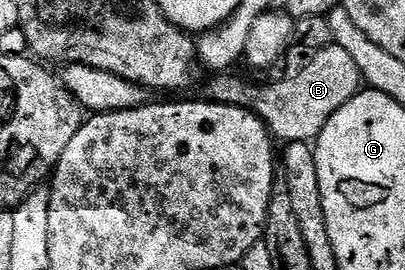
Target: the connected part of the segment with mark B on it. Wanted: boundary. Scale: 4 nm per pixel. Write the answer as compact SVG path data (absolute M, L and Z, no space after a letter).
M335 44L322 48L317 54L312 55L293 74L296 74L293 78L280 78L277 82L266 83L265 86L255 86L254 83L239 78L236 72L217 73L208 78L210 80L207 97L211 101L221 102L227 106L241 106L243 110L251 110L253 114L257 114L264 121L268 133L272 135L273 139L280 141L281 138L281 143L311 143L322 132L322 128L326 128L326 120L330 120L330 116L334 116L334 112L338 112L338 108L342 108L342 104L346 104L355 94L360 93L362 79L358 72L358 64L354 64L350 52L346 52L346 48Z

